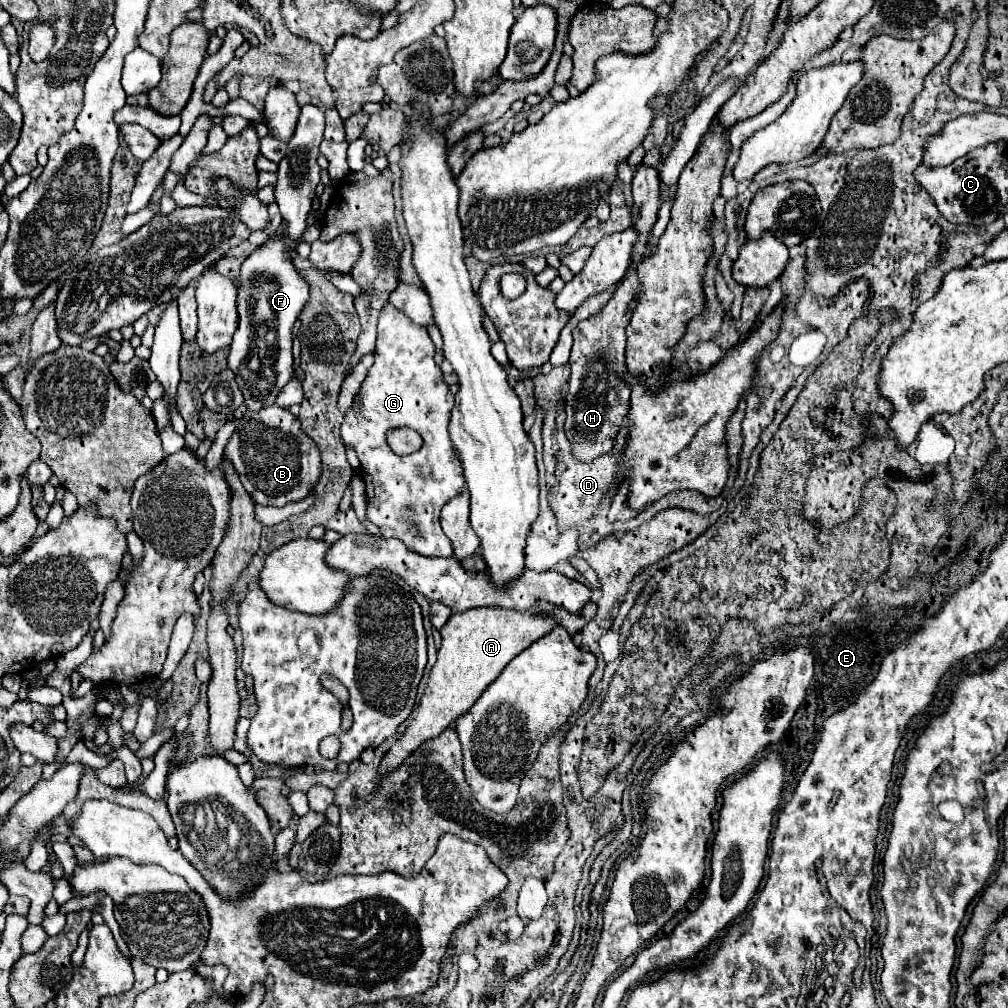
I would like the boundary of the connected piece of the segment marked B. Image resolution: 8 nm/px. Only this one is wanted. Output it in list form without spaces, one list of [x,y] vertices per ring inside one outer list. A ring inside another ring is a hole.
[[[277,404],[257,412],[247,410],[225,446],[225,456],[233,462],[253,502],[261,506],[285,506],[303,500],[311,494],[321,472],[321,456],[315,442],[301,432],[299,420]]]

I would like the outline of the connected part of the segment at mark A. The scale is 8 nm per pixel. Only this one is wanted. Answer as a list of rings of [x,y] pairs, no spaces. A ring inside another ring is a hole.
[[[539,602],[525,612],[495,608],[495,606],[455,612],[447,620],[447,624],[439,630],[443,642],[441,648],[437,650],[437,662],[429,674],[415,716],[407,726],[407,730],[403,732],[403,736],[385,754],[379,772],[385,774],[395,770],[415,748],[421,746],[421,742],[439,736],[459,714],[465,714],[469,706],[473,706],[475,700],[481,696],[481,692],[491,684],[491,680],[495,680],[501,674],[501,670],[507,666],[507,662],[511,662],[511,658],[515,658],[519,652],[531,646],[531,642],[539,640],[543,634],[549,632],[549,616],[553,624],[563,626],[573,636],[595,614],[597,614],[597,606],[593,602],[587,602],[587,606],[583,606],[583,610],[577,616],[567,614],[567,610],[559,606],[551,606],[549,602]]]

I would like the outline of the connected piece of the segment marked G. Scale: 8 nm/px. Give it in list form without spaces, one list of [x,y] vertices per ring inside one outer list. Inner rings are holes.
[[[387,302],[387,306],[383,306],[381,310],[377,344],[373,354],[375,362],[369,368],[357,396],[353,398],[353,402],[359,402],[359,408],[351,406],[345,412],[345,420],[341,424],[343,444],[347,448],[353,448],[361,462],[361,478],[367,486],[367,518],[381,528],[383,538],[397,538],[409,550],[421,556],[453,556],[451,540],[445,536],[439,524],[439,512],[447,504],[447,498],[453,498],[455,494],[465,490],[461,460],[447,432],[451,408],[455,406],[455,396],[449,392],[449,386],[443,382],[443,374],[433,360],[435,346],[427,330],[411,322],[411,318],[391,306],[391,302]],[[403,426],[417,430],[423,438],[421,450],[407,456],[395,454],[387,444],[387,432],[391,428]]]

